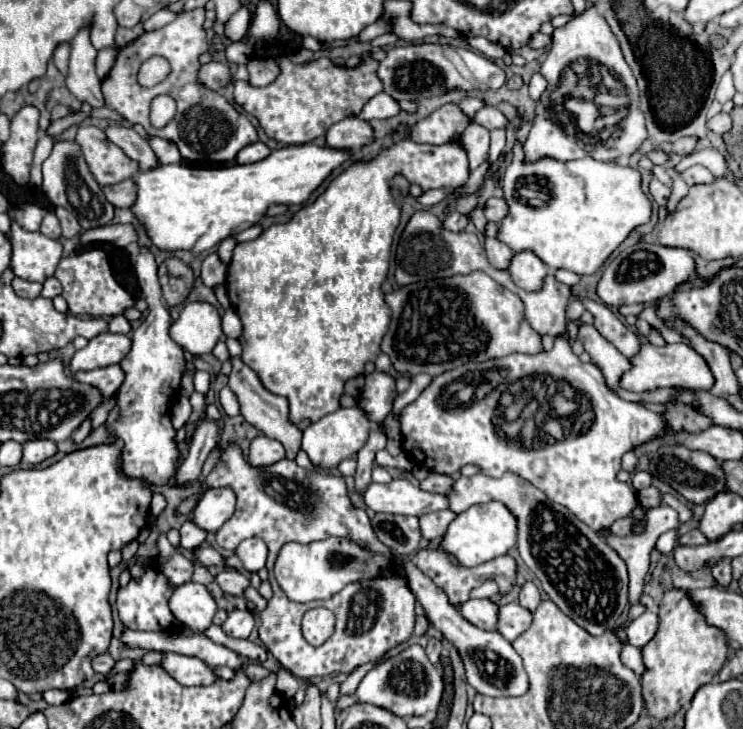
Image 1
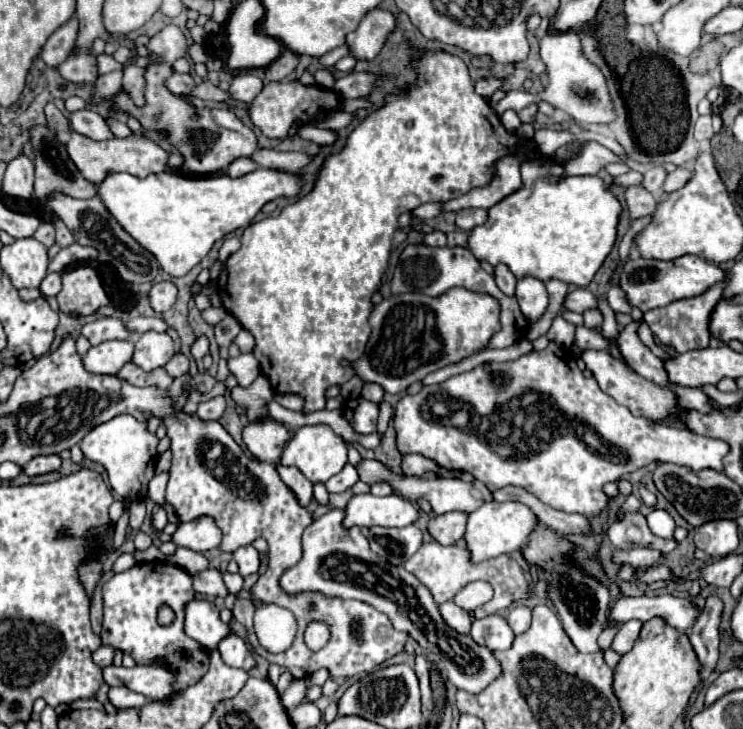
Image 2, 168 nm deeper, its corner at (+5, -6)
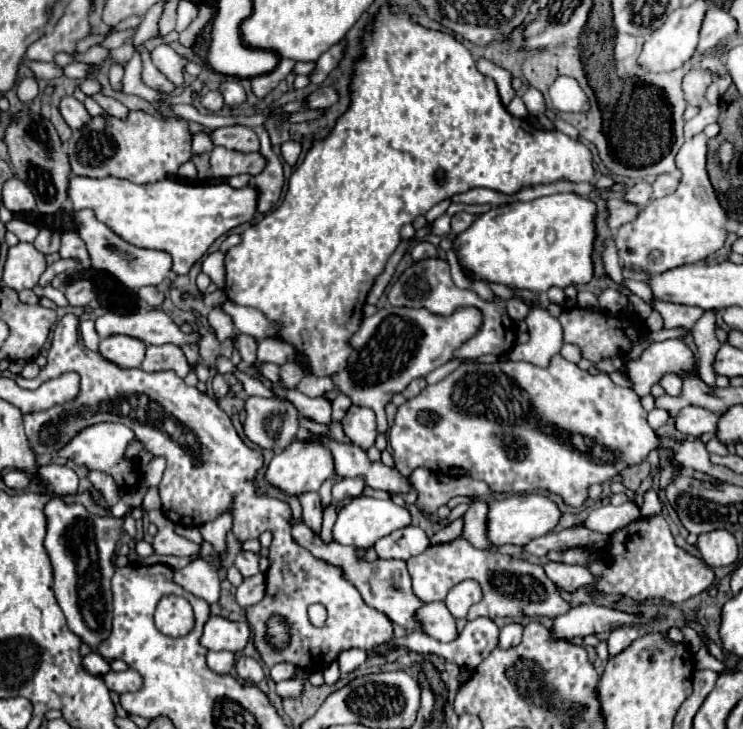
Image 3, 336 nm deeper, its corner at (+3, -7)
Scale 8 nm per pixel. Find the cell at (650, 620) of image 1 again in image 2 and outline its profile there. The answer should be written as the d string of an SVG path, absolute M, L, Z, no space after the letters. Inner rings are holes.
M628 621L628 623L622 623L614 641L612 641L612 649L620 655L628 653L634 645L634 641L638 639L640 635L640 629L642 629L642 623L640 621Z

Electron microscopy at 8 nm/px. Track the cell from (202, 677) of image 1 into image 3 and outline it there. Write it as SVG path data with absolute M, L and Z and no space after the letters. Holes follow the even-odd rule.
M126 670L126 672L108 672L102 676L106 686L110 690L116 690L118 694L124 694L124 692L136 692L142 688L142 676L136 672L136 670Z

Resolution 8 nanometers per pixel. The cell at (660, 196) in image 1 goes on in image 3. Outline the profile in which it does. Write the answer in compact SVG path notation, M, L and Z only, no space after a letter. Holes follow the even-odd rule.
M610 198L608 200L608 224L612 230L618 230L622 224L632 222L640 214L640 206L628 202L626 198Z

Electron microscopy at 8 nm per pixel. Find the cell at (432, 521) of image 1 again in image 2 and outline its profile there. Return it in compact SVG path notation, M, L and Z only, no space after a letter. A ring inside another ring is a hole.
M460 511L444 513L428 521L428 531L438 543L454 545L458 539L464 537L466 521L468 521L468 513L460 513Z

